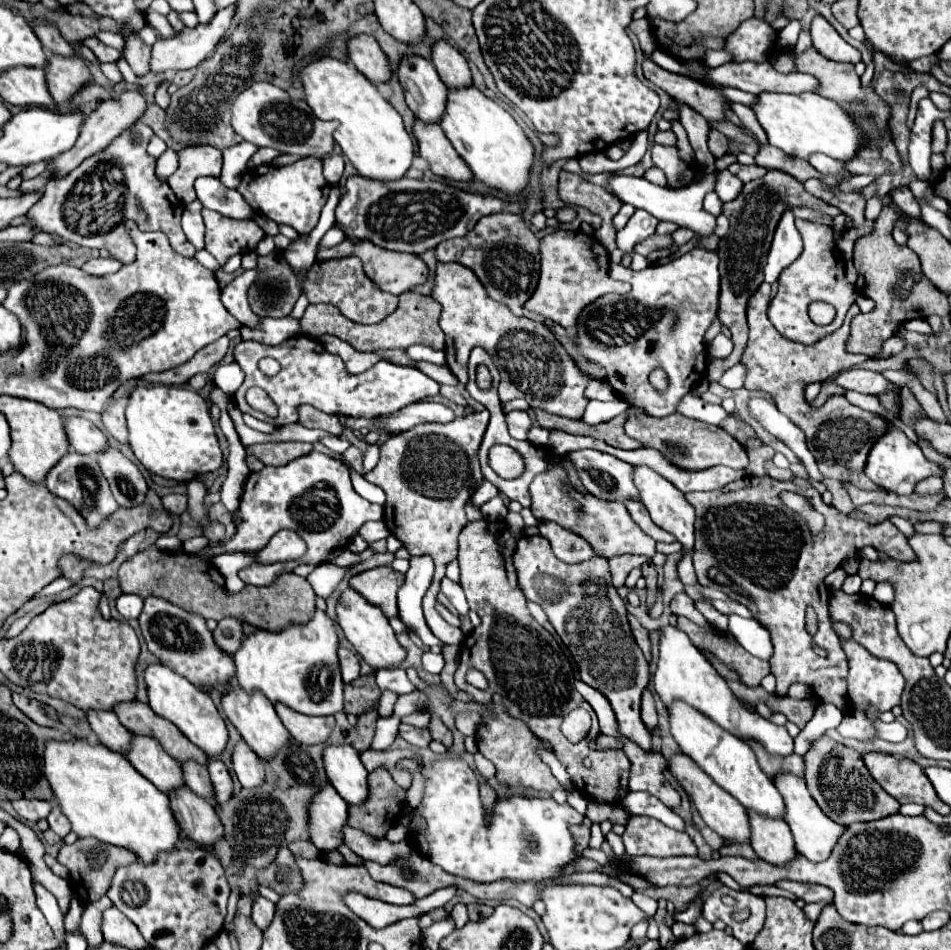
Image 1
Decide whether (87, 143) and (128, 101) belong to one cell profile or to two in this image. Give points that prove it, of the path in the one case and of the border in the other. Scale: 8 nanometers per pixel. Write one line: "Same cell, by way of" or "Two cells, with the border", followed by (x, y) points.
Same cell, by way of (113, 127)

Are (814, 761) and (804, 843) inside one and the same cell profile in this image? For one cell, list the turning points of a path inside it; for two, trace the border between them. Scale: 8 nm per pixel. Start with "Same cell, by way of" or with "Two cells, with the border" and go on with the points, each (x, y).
Two cells, with the border (804, 776), (810, 796), (817, 802), (821, 811), (829, 819), (835, 821), (835, 823), (844, 825), (844, 828)

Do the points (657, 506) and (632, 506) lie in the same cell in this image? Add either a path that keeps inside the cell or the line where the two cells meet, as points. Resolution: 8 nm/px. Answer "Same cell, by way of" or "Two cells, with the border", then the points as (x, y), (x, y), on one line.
Two cells, with the border (638, 498), (638, 500), (645, 504), (653, 523), (667, 531), (667, 533), (671, 533), (676, 540)

